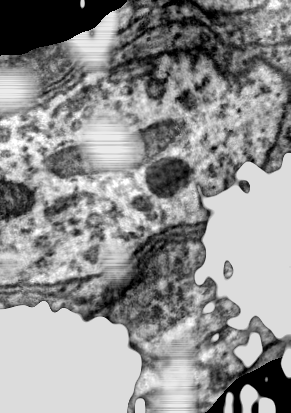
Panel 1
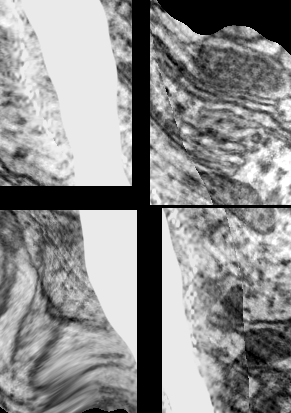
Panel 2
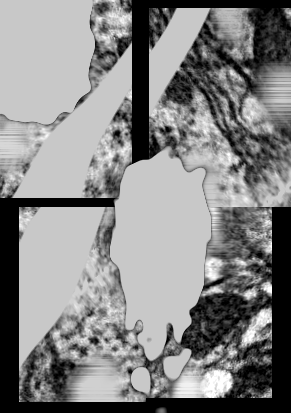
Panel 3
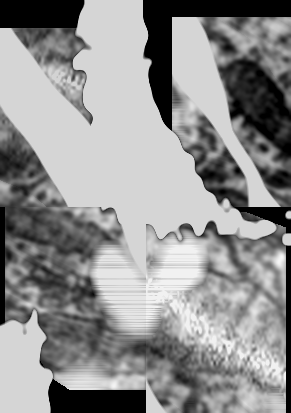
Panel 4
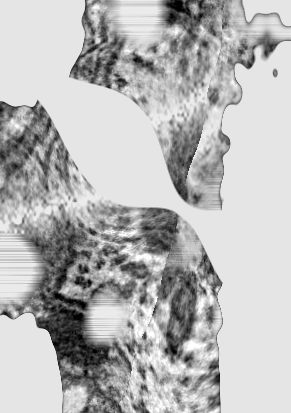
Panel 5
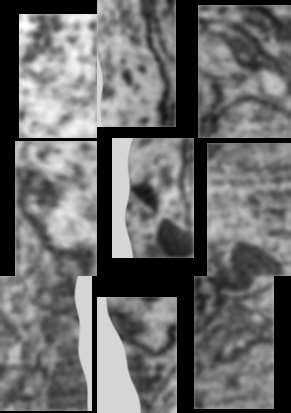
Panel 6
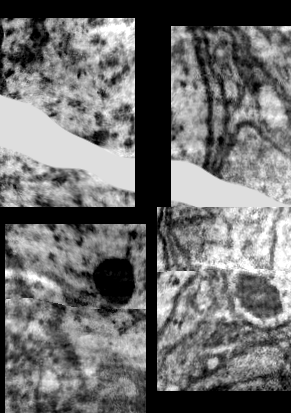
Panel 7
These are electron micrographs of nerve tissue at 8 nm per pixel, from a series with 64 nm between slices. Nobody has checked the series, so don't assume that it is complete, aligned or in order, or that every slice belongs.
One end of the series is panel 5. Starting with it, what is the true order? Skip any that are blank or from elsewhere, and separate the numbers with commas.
5, 3, 2, 4, 1, 7, 6

